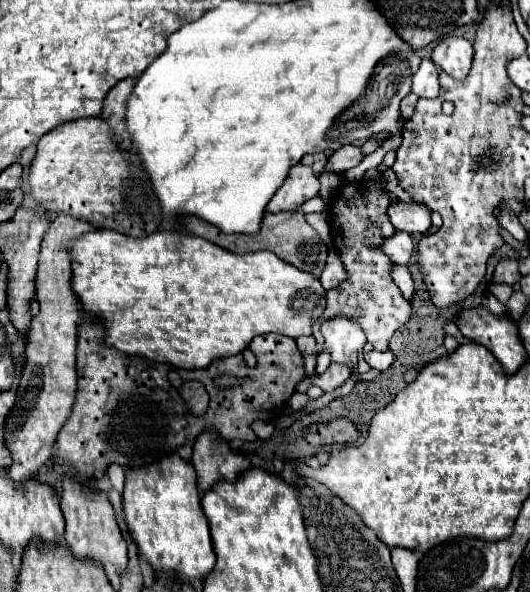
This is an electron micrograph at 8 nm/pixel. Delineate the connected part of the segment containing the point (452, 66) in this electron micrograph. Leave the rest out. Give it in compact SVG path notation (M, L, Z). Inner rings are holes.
M462 36L456 38L444 38L432 52L432 60L436 66L446 70L452 78L464 80L470 72L472 60L474 60L474 48L472 42L468 42Z

